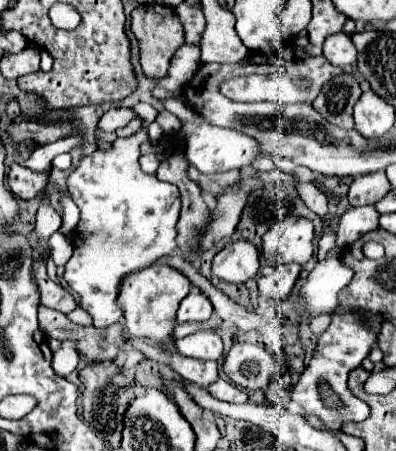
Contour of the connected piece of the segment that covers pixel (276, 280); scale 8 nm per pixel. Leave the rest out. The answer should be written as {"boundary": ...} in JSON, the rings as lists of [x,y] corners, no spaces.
{"boundary":[[[280,264],[274,266],[270,276],[260,276],[258,280],[258,290],[264,298],[272,298],[272,300],[286,300],[296,278],[300,274],[300,264]]]}

